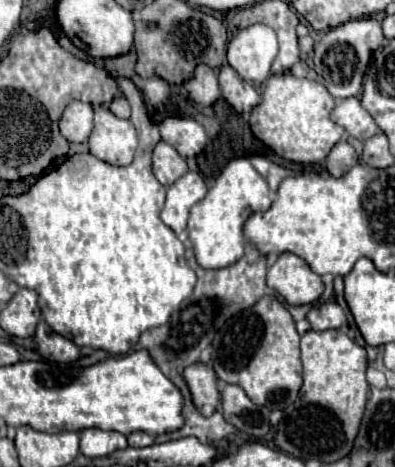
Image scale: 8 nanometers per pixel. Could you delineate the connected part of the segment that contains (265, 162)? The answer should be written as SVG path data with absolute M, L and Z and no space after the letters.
M259 154L237 157L226 164L222 174L216 178L216 184L208 190L206 198L190 208L190 218L186 222L186 228L180 234L176 234L180 242L184 244L184 258L186 258L186 250L192 250L194 258L198 260L202 268L218 270L218 268L226 268L238 262L244 256L244 232L242 230L244 230L248 216L254 212L268 210L276 194L276 192L272 194L270 186L268 188L268 180L266 180L272 164L276 163L267 156Z

